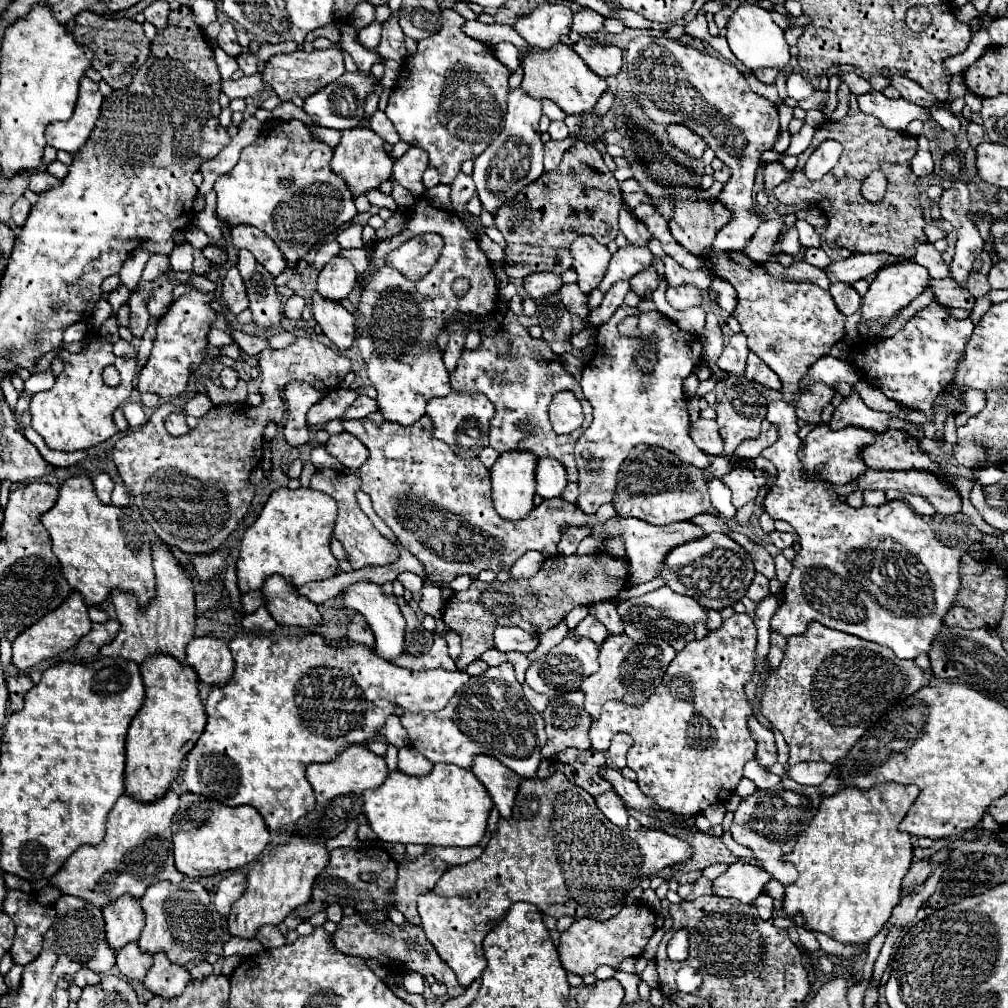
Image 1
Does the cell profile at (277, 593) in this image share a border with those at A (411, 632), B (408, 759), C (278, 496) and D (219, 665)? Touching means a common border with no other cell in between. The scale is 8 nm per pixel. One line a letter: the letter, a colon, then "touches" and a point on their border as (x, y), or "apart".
A: apart
B: apart
C: touches (282, 577)
D: apart

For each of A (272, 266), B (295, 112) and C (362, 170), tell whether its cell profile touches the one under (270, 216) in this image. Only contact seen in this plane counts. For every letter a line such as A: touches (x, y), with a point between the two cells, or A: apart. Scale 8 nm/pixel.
A: touches (268, 237)
B: touches (293, 119)
C: touches (340, 176)

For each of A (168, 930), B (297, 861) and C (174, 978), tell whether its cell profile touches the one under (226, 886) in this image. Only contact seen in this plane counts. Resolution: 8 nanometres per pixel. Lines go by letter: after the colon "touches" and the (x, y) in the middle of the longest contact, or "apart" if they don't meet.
A: touches (215, 907)
B: touches (240, 896)
C: apart

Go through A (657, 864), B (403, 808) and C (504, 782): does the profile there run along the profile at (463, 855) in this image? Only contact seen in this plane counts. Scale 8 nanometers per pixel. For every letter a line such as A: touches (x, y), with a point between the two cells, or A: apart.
A: touches (469, 861)
B: touches (452, 846)
C: apart

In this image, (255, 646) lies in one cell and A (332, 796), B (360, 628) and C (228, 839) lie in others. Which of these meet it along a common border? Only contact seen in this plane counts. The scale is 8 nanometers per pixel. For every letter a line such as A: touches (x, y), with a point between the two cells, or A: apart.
A: touches (311, 785)
B: touches (360, 643)
C: touches (234, 806)

